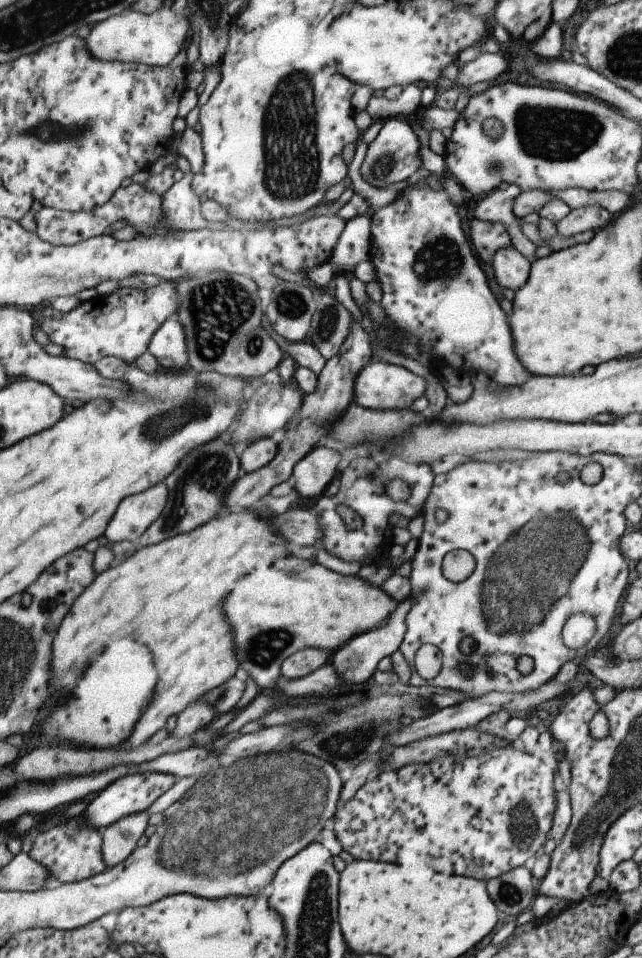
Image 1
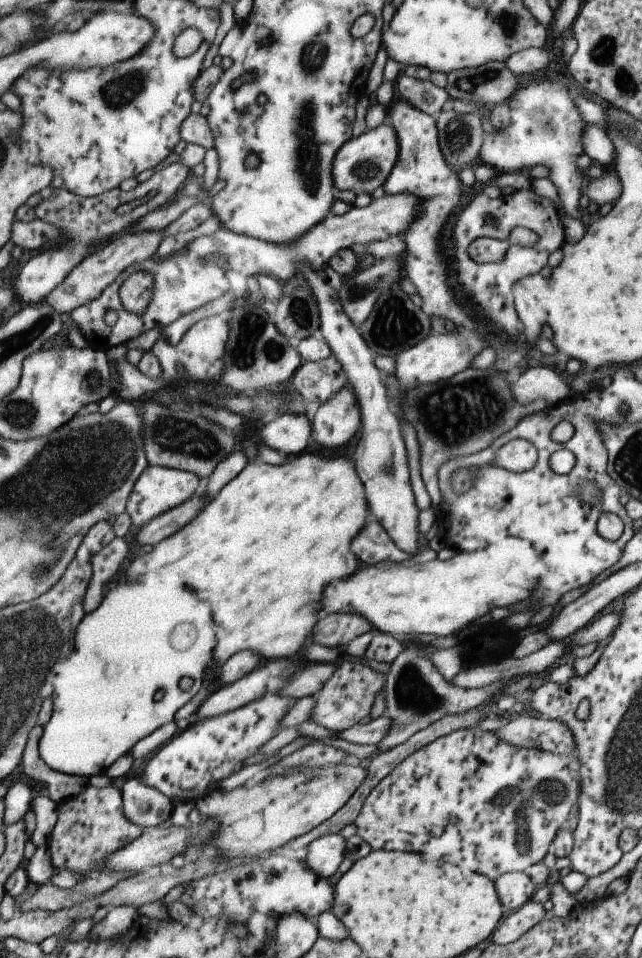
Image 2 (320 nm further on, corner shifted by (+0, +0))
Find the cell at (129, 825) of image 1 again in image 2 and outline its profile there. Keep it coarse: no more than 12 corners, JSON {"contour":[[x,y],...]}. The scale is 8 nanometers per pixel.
{"contour":[[127,777],[127,818],[145,828],[163,824],[176,801]]}

